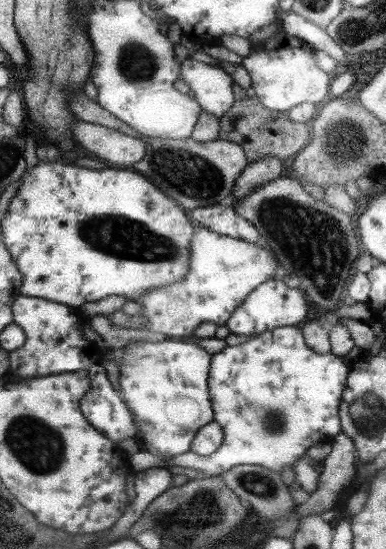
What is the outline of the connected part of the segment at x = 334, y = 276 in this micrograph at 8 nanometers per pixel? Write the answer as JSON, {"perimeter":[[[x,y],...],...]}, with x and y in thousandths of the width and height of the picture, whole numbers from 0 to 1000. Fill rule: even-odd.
{"perimeter":[[[741,315],[658,344],[619,368],[606,368],[604,359],[601,375],[617,393],[650,404],[679,435],[689,435],[731,495],[772,503],[775,521],[793,528],[806,550],[824,554],[839,570],[870,568],[912,506],[917,477],[938,455],[922,421],[922,395],[813,364],[777,330]]]}

